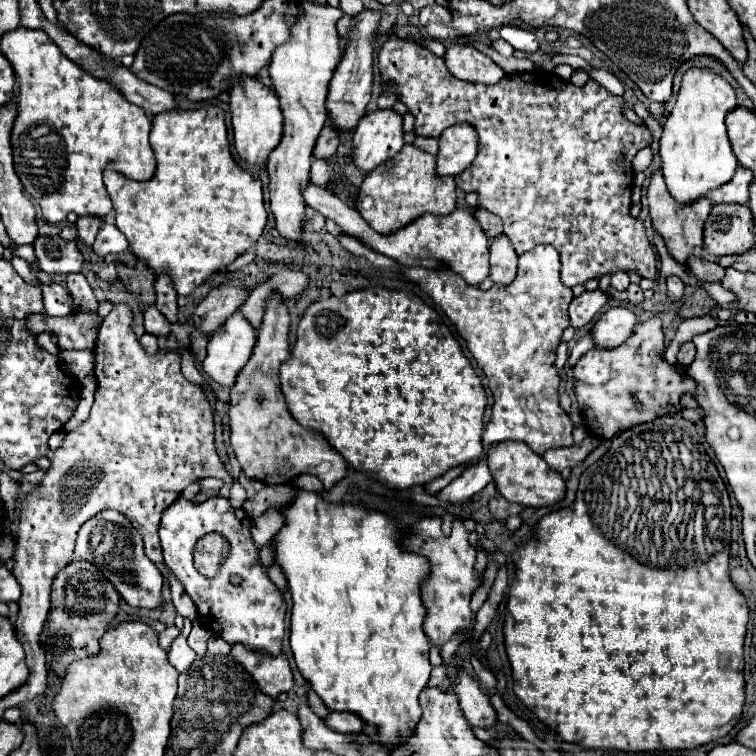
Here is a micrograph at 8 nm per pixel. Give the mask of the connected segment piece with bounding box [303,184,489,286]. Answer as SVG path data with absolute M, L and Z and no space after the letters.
M309 184L303 190L303 198L305 198L307 206L311 206L315 212L323 214L325 218L335 220L343 232L355 236L365 246L377 250L379 254L393 258L395 262L399 262L403 266L421 264L427 268L435 268L435 266L445 262L451 270L461 274L467 280L467 284L475 284L475 286L481 284L485 280L485 276L489 274L489 238L483 232L481 224L475 220L471 210L457 208L447 216L423 214L417 220L413 220L411 224L399 228L397 232L379 234L363 220L363 216L357 212L357 208L347 206L337 194L329 192L329 190L323 190L323 188L317 188L315 184Z

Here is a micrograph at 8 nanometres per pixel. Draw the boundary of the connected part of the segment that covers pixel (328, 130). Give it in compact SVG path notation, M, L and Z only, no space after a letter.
M327 122L315 144L315 156L331 158L337 152L337 146L339 146L339 130L331 122Z

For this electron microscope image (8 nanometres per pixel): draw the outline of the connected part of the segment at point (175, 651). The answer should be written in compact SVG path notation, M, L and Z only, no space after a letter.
M179 634L169 650L169 662L179 670L185 672L187 668L191 668L191 664L195 662L195 652L189 648L187 638L183 634Z

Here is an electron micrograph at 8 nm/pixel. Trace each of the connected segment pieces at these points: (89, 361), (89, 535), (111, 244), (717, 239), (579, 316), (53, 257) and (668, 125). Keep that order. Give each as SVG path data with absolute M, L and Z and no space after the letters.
M61 350L59 360L63 370L69 370L77 380L85 380L95 370L93 350Z
M105 510L91 520L87 520L77 534L75 556L95 564L111 584L115 584L117 592L125 602L139 608L157 608L161 606L161 590L163 590L163 576L157 566L145 556L143 540L135 528L131 528L129 520L115 512Z
M103 224L99 228L99 234L93 242L93 252L99 256L107 256L107 254L121 254L129 250L129 242L127 238L119 232L117 226L113 224Z
M715 204L705 222L703 248L711 256L743 254L755 244L755 224L745 204Z
M591 290L591 292L583 292L581 296L573 298L573 302L569 304L569 318L571 318L571 326L581 328L585 326L597 312L601 312L603 308L607 308L613 302L613 298L609 294L605 294L603 290Z
M37 236L35 240L35 256L39 260L39 268L47 274L71 274L83 268L83 254L77 242L65 242L59 236Z
M689 68L683 74L675 108L667 116L663 136L659 140L661 144L659 154L663 162L661 170L667 188L677 202L681 204L695 202L709 190L731 180L737 168L737 158L727 138L725 114L729 112L729 108L735 106L737 106L735 88L721 74L709 68Z

